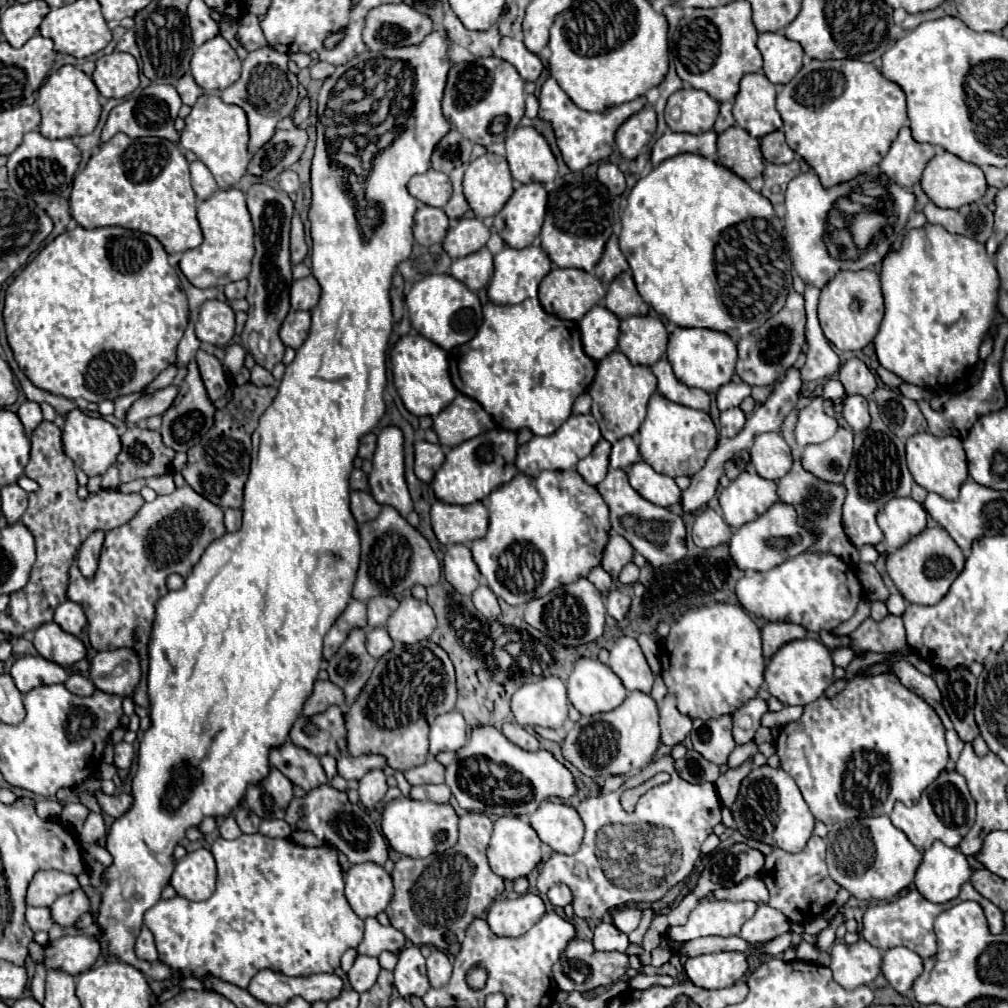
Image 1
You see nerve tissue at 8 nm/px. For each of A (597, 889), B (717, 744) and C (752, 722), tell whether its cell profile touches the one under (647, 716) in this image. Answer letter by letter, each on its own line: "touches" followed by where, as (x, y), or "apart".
A: touches (639, 768)
B: apart
C: apart

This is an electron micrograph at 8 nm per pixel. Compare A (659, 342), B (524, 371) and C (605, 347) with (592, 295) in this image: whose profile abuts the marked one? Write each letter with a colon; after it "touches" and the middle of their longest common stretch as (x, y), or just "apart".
A: apart
B: touches (554, 314)
C: touches (590, 309)

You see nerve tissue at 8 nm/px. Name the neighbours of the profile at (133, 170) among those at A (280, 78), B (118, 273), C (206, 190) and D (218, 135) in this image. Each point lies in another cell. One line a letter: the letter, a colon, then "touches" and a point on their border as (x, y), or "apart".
A: apart
B: touches (129, 229)
C: touches (191, 183)
D: touches (180, 147)

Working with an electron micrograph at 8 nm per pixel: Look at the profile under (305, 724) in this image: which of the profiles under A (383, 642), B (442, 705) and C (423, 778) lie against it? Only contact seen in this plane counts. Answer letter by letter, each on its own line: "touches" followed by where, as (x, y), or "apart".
A: apart
B: touches (345, 730)
C: apart

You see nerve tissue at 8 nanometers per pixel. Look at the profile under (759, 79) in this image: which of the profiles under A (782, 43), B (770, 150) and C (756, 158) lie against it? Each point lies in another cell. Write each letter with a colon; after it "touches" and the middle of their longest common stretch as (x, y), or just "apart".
A: touches (769, 80)
B: touches (770, 132)
C: touches (746, 131)

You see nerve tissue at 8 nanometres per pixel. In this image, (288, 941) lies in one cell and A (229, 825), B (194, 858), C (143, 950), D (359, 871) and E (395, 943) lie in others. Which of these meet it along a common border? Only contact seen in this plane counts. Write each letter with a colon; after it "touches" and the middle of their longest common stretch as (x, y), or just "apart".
A: touches (227, 838)
B: touches (215, 882)
C: touches (154, 940)
D: touches (348, 902)
E: touches (362, 935)

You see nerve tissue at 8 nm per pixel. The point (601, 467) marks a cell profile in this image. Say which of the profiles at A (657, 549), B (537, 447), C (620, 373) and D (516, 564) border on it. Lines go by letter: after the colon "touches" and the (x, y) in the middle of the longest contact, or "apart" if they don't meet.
A: touches (604, 477)
B: touches (587, 454)
C: touches (607, 440)
D: touches (583, 478)

